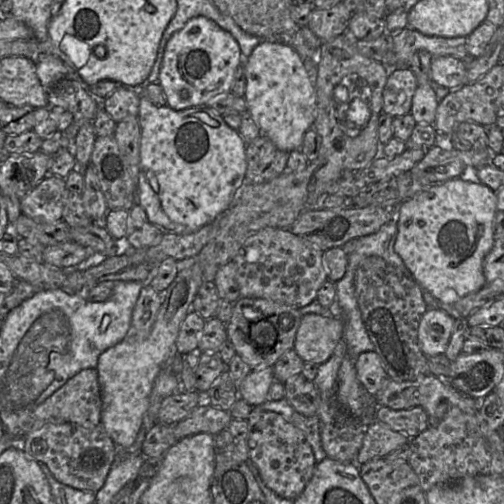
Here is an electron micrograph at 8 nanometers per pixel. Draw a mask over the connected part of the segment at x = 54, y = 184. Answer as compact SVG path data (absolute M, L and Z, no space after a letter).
M47 175L28 194L21 198L22 214L45 223L62 220L66 201L65 180Z

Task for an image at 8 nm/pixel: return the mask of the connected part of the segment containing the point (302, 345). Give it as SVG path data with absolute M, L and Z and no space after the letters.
M315 313L302 315L293 349L304 362L320 365L331 357L343 331L341 318Z

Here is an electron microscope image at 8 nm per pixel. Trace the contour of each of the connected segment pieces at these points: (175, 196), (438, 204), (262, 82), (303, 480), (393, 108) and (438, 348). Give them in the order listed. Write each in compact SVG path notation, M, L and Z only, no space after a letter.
M140 94L138 120L140 125L140 163L137 184L136 203L139 204L147 215L149 222L159 227L164 233L188 234L201 229L211 223L216 217L225 212L236 198L236 194L245 184L246 143L237 130L229 127L222 116L207 106L190 107L183 110L174 110L168 105L156 106L146 95Z
M461 175L429 186L397 207L398 232L394 251L402 258L414 279L439 302L455 302L486 285L483 262L494 246L494 218L497 212L497 193L471 175Z
M262 40L245 58L246 87L244 99L247 111L258 125L261 135L268 137L280 150L290 153L300 150L305 132L313 126L316 116L316 90L304 61L291 46L273 40Z
M252 408L247 421L249 459L258 468L264 484L280 497L295 500L313 476L317 464L304 433L273 411Z
M410 68L388 70L389 74L383 90L382 112L392 117L408 114L418 87L417 78Z
M428 308L418 328L420 349L427 357L444 354L455 319L440 308Z

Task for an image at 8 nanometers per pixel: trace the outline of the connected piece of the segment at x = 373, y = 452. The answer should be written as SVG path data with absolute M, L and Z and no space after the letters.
M374 421L363 438L356 463L361 465L373 459L384 458L410 440L404 433L391 430L380 422Z

